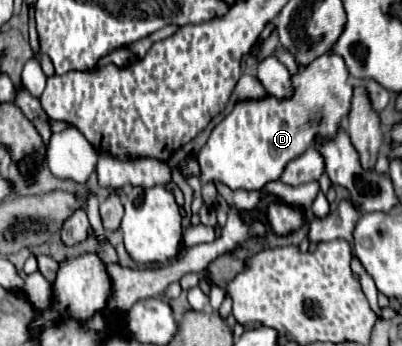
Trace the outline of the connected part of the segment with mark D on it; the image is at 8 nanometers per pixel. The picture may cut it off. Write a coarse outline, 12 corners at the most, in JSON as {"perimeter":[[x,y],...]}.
{"perimeter":[[341,55],[291,75],[285,99],[239,101],[211,131],[201,181],[279,181],[335,139],[353,85]]}

